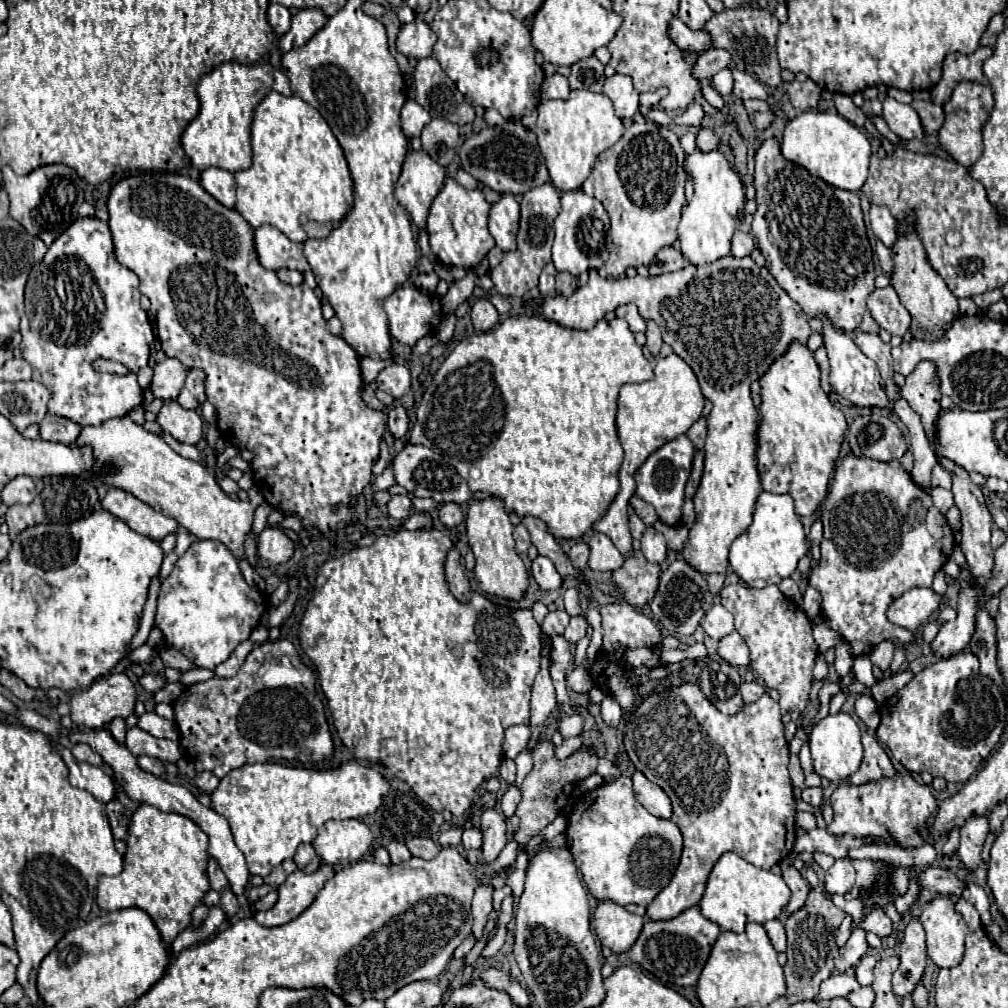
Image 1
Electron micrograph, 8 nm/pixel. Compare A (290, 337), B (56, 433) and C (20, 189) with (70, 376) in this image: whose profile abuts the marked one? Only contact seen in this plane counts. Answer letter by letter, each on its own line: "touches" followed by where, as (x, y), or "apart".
A: touches (120, 262)
B: touches (66, 418)
C: touches (62, 232)

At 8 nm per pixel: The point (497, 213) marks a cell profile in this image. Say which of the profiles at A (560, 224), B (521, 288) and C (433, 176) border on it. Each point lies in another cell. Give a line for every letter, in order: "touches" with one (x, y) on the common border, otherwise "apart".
A: apart
B: touches (517, 229)
C: apart

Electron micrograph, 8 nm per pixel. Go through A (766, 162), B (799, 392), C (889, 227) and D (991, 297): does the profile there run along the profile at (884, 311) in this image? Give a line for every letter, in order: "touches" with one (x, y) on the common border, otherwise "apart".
A: touches (867, 297)
B: apart
C: apart
D: apart

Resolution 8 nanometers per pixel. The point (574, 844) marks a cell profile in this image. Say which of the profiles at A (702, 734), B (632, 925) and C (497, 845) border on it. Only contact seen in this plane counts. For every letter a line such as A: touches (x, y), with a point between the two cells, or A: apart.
A: touches (677, 863)
B: touches (612, 902)
C: apart

